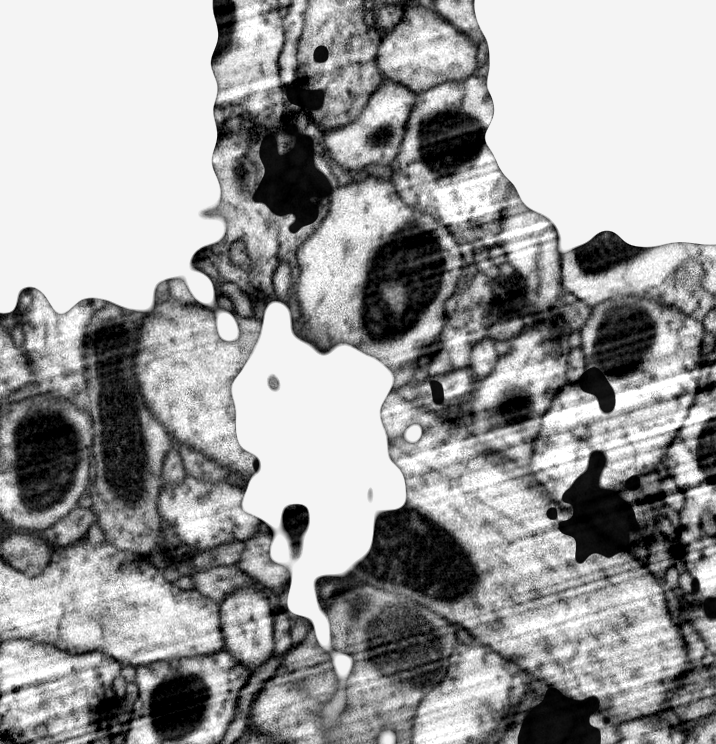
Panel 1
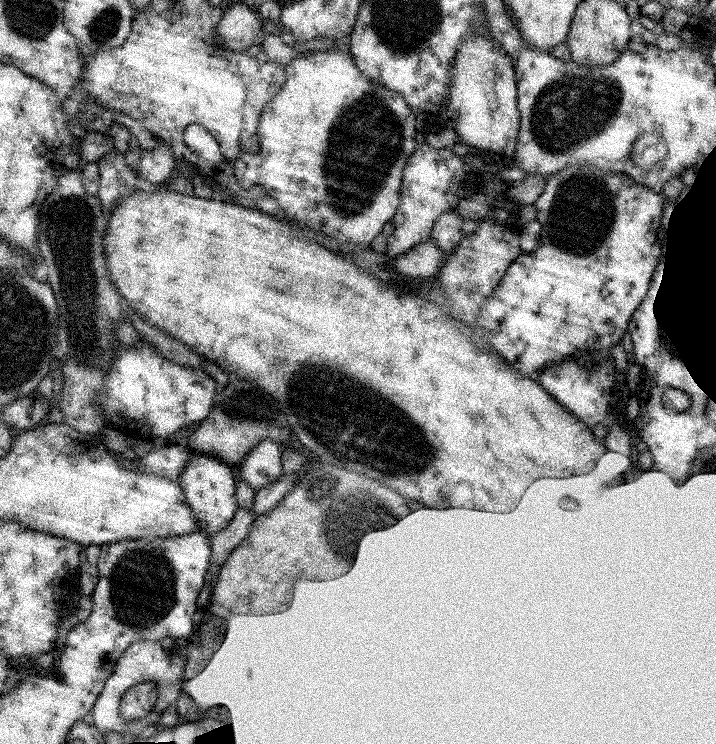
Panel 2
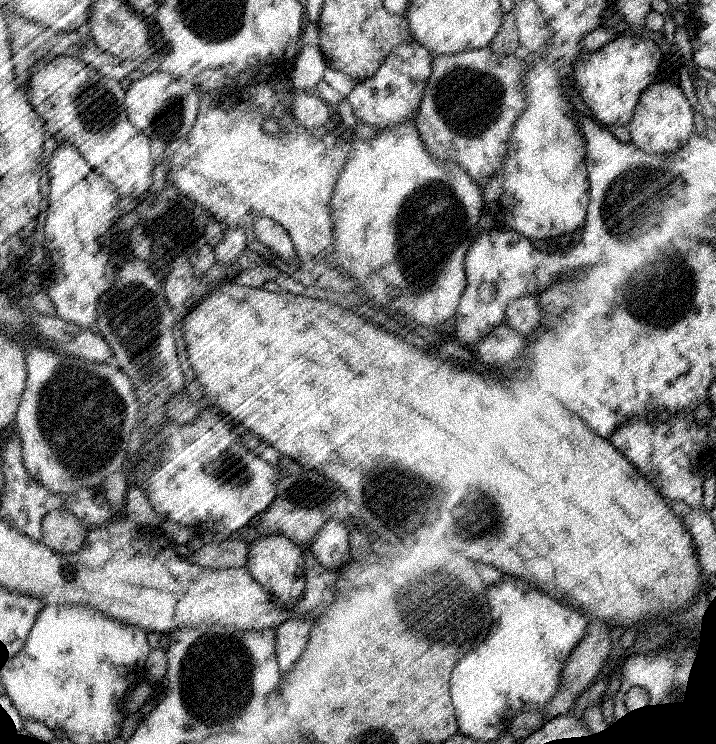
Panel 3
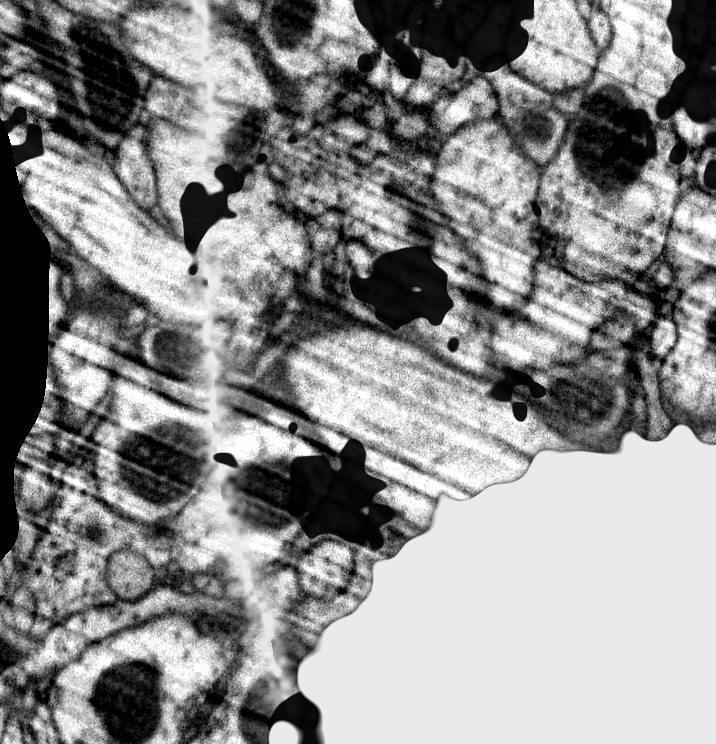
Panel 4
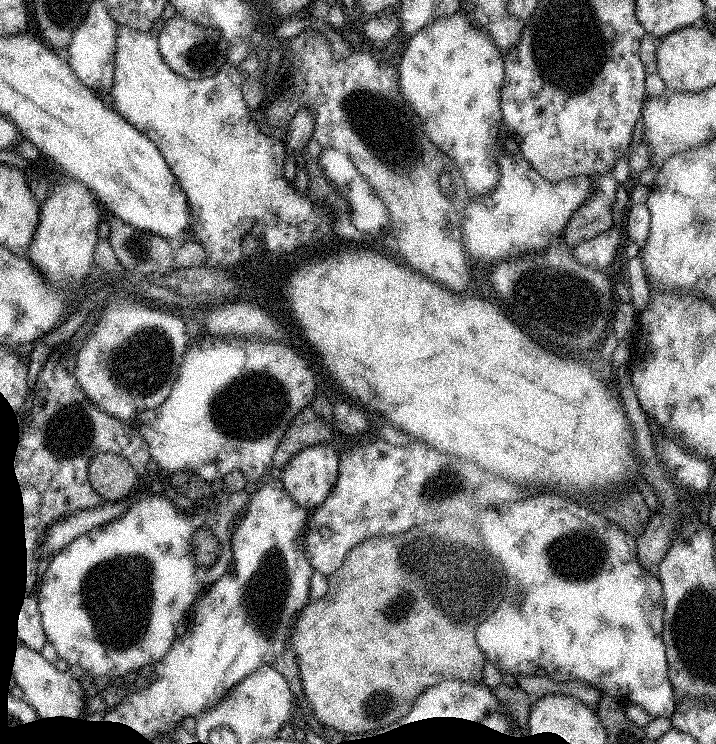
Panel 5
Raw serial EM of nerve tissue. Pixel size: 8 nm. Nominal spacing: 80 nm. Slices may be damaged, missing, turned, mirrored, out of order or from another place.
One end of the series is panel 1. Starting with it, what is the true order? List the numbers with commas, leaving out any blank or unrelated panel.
1, 2, 3, 4, 5

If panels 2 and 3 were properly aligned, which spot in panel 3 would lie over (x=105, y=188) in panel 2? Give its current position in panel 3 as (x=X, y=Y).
(x=171, y=280)

